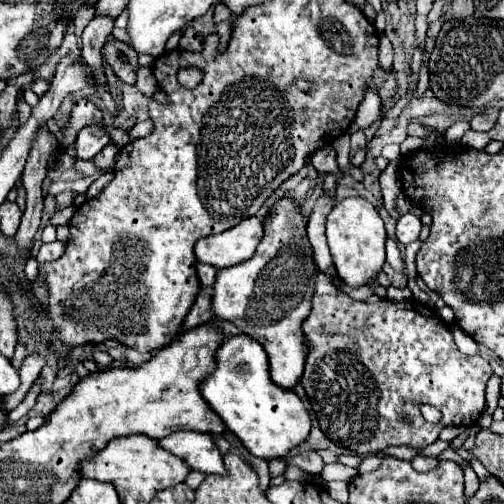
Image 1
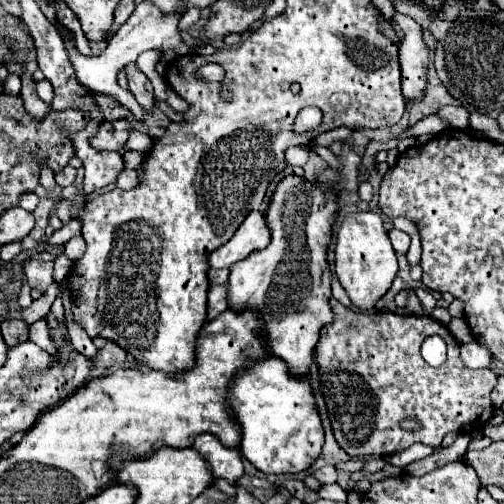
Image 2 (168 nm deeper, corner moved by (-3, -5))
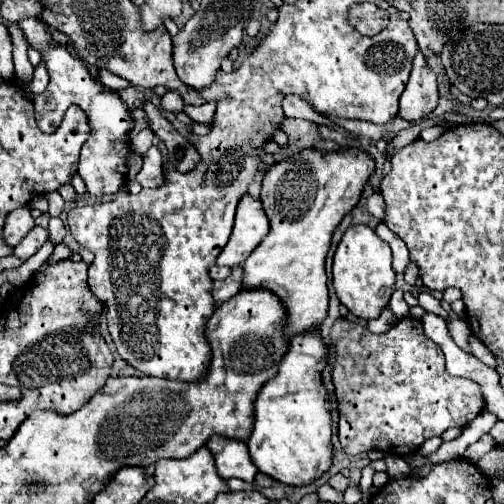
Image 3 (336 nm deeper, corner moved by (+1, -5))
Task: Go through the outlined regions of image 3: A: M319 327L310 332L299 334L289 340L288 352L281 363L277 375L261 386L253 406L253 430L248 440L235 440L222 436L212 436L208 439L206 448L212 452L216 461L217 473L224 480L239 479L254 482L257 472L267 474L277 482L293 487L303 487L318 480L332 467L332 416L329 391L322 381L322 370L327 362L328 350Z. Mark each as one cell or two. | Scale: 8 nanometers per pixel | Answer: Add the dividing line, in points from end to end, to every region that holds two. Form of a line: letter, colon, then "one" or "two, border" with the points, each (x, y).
A: two, border (246, 442), (249, 457), (259, 471)

